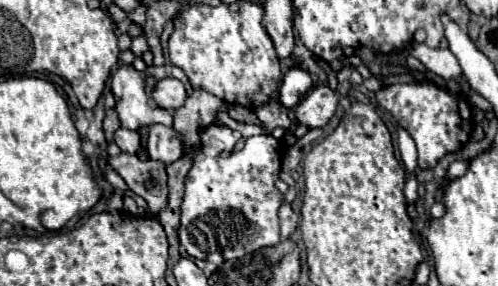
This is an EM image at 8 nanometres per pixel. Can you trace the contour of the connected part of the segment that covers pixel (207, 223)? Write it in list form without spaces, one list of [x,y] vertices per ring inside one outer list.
[[[211,125],[203,131],[203,147],[197,151],[185,183],[179,227],[179,241],[195,259],[207,259],[211,243],[217,257],[213,261],[221,263],[267,247],[265,243],[281,241],[277,211],[283,203],[283,193],[275,187],[281,171],[279,141],[273,135],[261,133],[245,139],[241,153],[233,153],[239,139],[241,133],[225,125]]]

